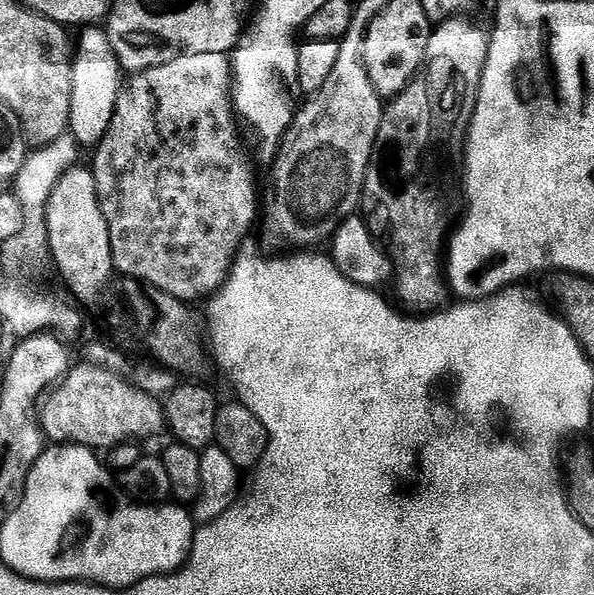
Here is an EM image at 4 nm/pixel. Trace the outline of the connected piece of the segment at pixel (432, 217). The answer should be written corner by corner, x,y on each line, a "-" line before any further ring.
452,16
432,29
429,44
425,48
423,67
400,94
386,103
371,163
363,181
362,217
372,235
380,239
387,238
386,245
394,262
393,283
399,289
400,300
405,305
412,306
407,308
415,312
434,312
449,298
448,287
441,275
440,258
449,234
447,202
443,199
443,185
447,182
446,162
451,158
455,141
464,137
471,124
475,98
479,94
479,81
489,56
491,39
488,31
474,26
469,19
463,17
467,16

